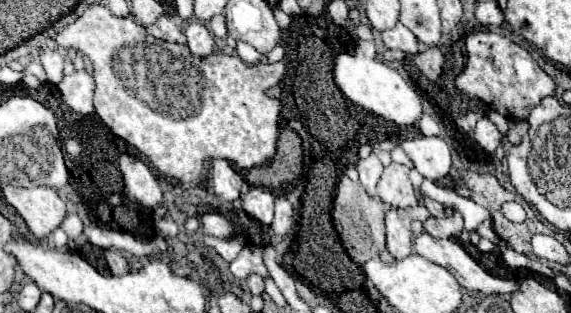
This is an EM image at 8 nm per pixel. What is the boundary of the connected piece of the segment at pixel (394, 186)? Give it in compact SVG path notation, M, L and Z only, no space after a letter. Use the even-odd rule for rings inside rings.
M390 164L384 168L382 178L378 182L378 196L394 208L410 208L418 204L410 176L410 168L404 164Z

